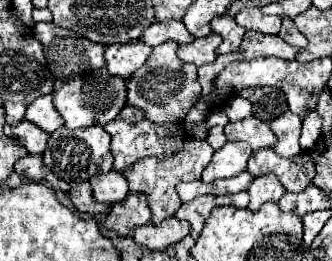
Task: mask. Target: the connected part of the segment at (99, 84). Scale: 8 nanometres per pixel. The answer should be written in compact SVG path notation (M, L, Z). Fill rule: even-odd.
M102 67L100 71L88 71L88 75L78 75L72 81L62 83L54 91L54 107L64 117L64 125L68 129L90 127L90 125L106 125L120 115L126 103L126 83L120 77L108 75L108 69Z

